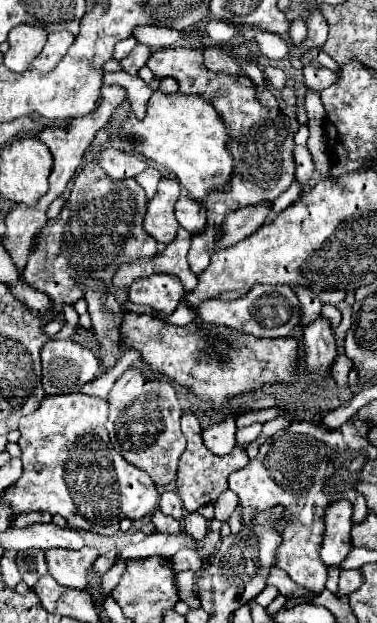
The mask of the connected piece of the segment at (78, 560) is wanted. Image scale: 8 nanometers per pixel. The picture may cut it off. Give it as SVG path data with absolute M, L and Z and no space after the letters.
M84 546L82 550L66 550L66 548L52 548L44 550L48 558L48 574L56 578L62 586L84 590L88 588L88 576L92 562L100 556L96 548Z

